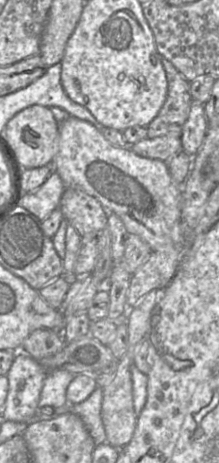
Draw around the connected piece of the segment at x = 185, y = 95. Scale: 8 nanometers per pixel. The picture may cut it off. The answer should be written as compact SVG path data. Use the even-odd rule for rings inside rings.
M162 59L168 81L168 95L158 115L148 125L148 138L181 136L189 116L192 97L190 82L167 59Z

